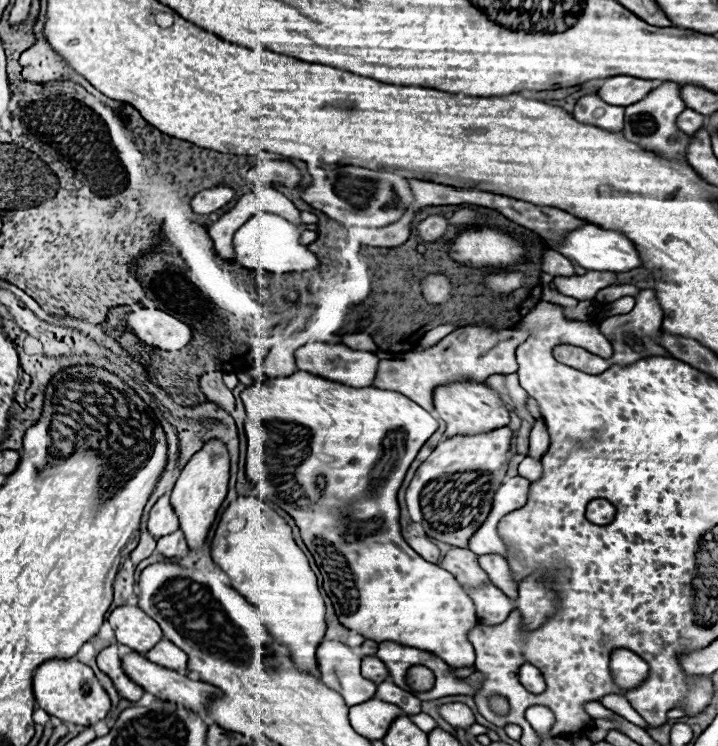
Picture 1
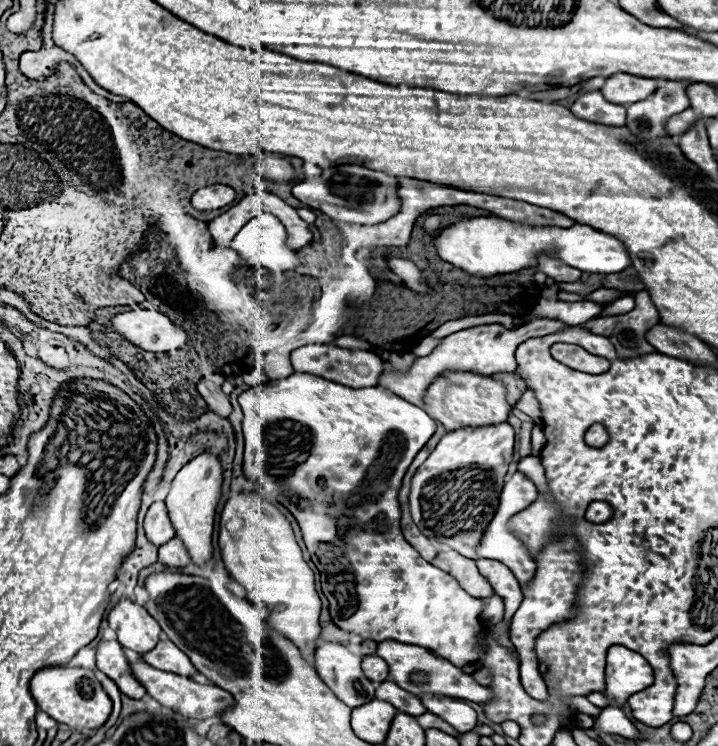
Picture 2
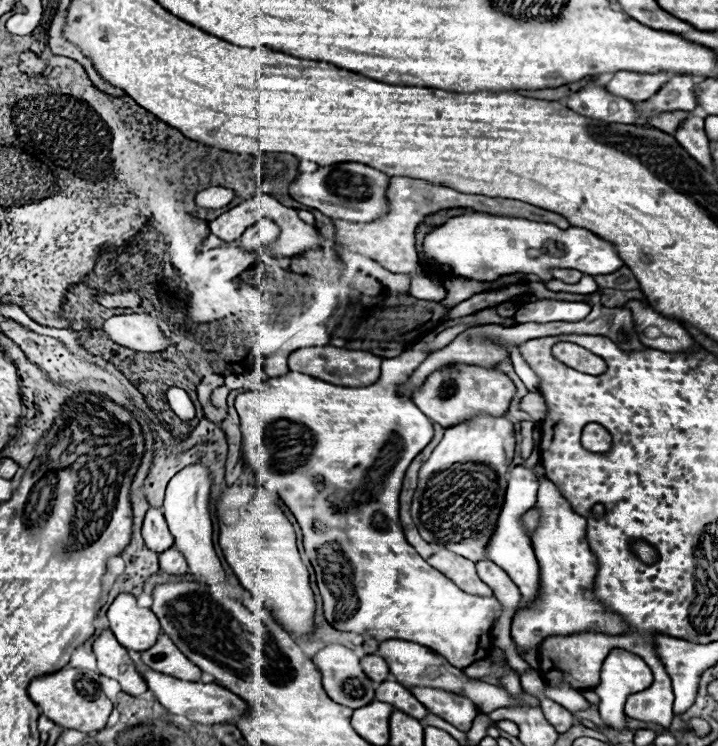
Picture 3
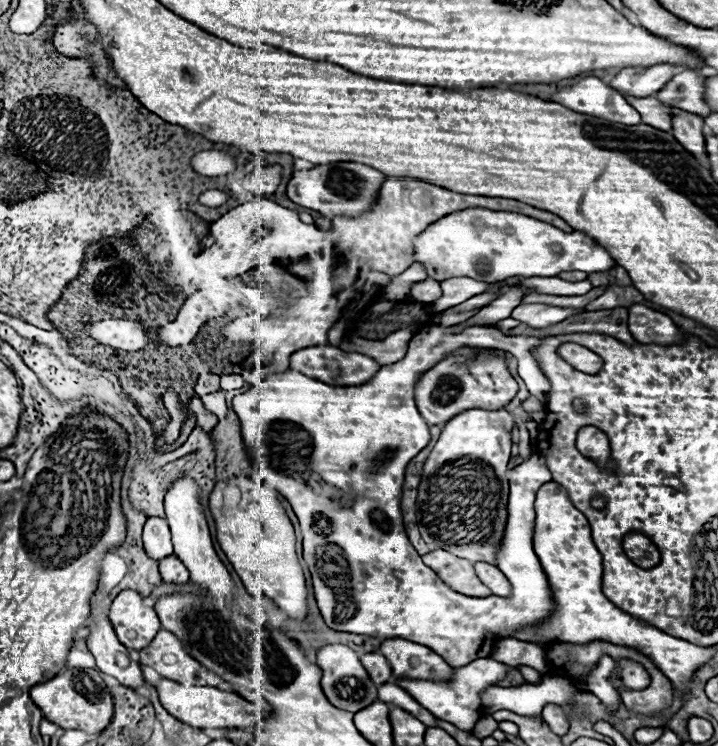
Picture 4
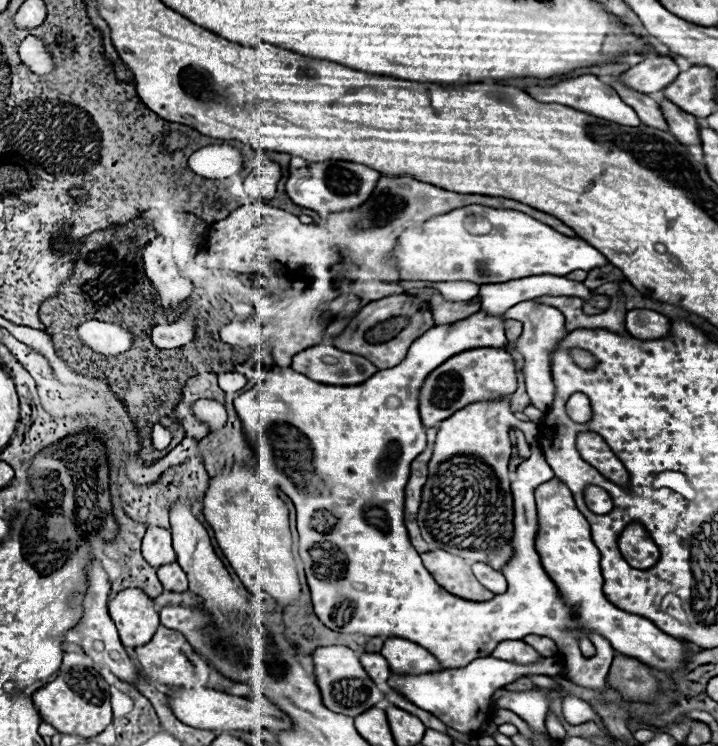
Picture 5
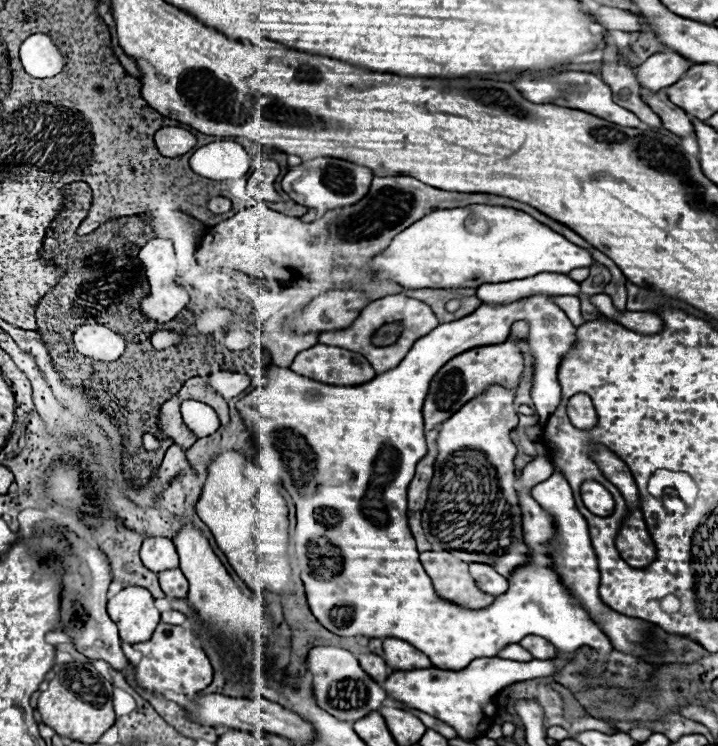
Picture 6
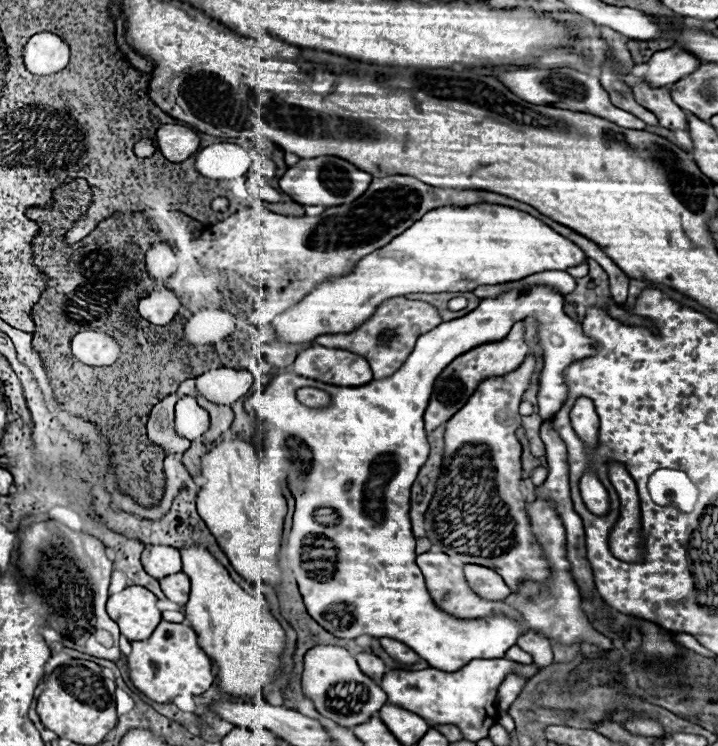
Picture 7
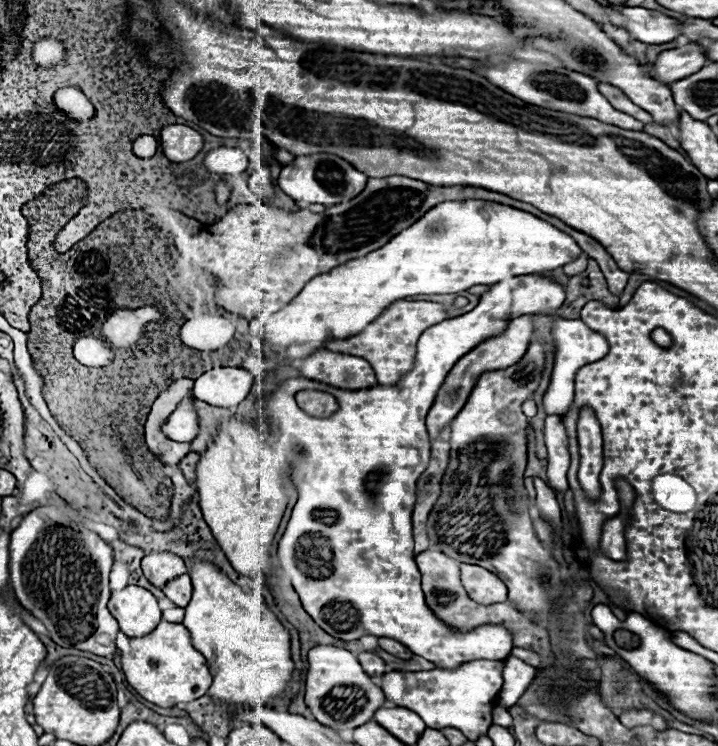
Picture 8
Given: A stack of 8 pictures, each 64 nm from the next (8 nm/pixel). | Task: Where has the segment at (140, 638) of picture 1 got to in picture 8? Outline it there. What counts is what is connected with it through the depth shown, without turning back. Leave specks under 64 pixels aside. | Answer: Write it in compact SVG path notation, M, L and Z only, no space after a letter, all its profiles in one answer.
M126 586L120 592L112 592L108 610L118 620L120 630L130 638L150 634L162 620L156 598L140 586Z

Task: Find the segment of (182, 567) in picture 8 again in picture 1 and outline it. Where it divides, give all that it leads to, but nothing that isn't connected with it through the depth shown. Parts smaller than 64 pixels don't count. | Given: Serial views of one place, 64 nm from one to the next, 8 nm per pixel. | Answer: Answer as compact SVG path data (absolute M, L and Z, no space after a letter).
M160 496L148 516L148 532L158 540L178 530L178 518L170 506L170 496Z

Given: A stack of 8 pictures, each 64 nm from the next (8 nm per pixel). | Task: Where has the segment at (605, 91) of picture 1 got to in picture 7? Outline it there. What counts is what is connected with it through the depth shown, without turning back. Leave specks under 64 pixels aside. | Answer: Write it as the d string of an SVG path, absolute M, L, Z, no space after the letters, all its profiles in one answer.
M668 48L656 52L650 62L634 66L635 76L644 78L652 86L670 86L678 82L682 76L692 74L702 60L690 54L684 48Z

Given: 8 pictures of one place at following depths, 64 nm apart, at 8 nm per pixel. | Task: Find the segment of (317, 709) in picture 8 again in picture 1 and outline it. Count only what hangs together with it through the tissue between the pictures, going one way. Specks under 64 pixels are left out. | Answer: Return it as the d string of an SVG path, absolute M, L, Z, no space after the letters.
M324 640L316 652L320 680L336 690L348 706L370 700L376 692L376 684L360 676L360 656L356 656L346 644L336 640Z

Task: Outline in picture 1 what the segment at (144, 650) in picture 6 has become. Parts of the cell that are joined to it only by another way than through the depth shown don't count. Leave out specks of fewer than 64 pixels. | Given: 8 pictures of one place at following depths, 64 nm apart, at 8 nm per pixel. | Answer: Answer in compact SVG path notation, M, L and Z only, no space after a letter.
M160 640L150 652L146 652L146 658L168 670L188 674L188 656L178 646L174 646L170 640Z

